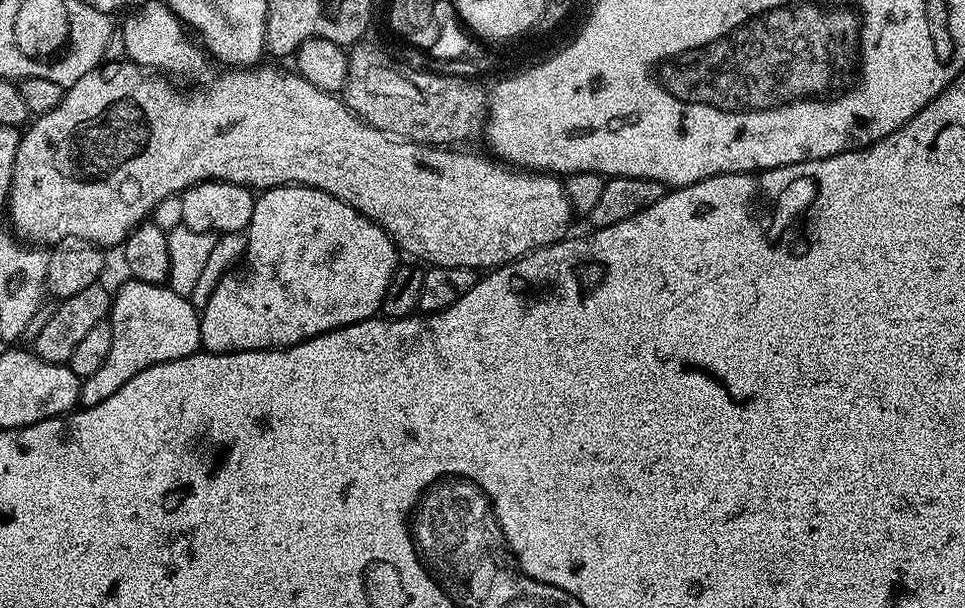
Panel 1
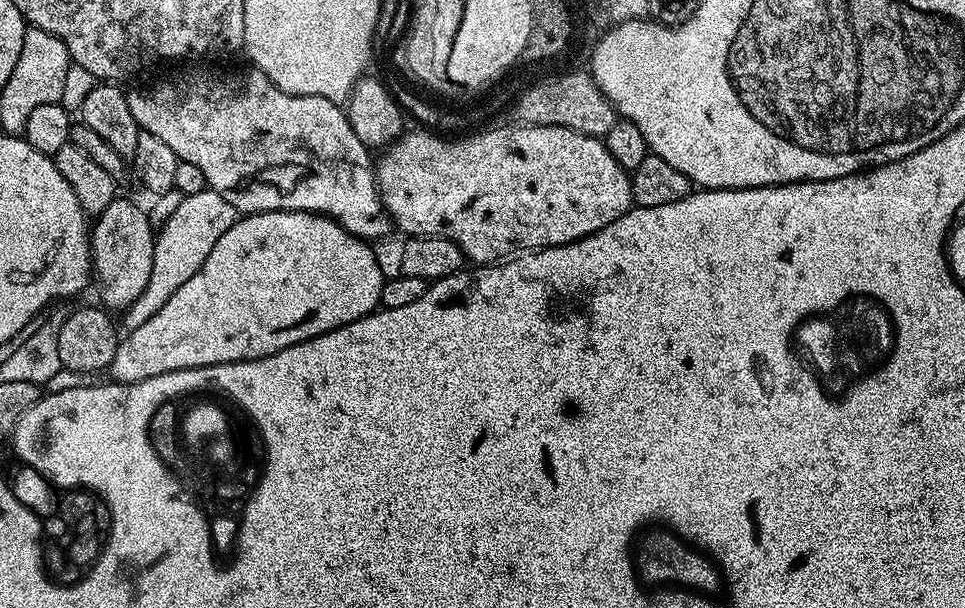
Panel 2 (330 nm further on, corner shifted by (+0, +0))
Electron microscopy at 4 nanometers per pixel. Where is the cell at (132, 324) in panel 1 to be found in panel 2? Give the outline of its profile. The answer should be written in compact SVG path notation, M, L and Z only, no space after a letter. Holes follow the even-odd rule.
M112 200L110 206L106 206L106 210L95 217L90 228L90 239L94 280L100 283L100 292L105 300L103 303L109 309L129 308L134 298L146 290L146 282L150 282L150 270L154 266L156 237L149 213L144 208L140 209L132 200Z

